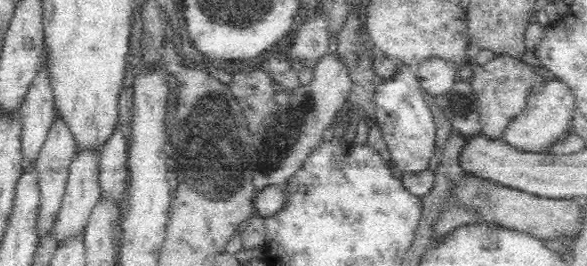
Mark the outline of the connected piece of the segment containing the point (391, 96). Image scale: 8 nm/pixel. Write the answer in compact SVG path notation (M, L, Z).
M394 60L396 69L390 77L377 84L373 93L374 117L382 142L392 158L397 176L404 172L419 172L429 165L434 154L435 123L419 84L416 66L402 60Z

